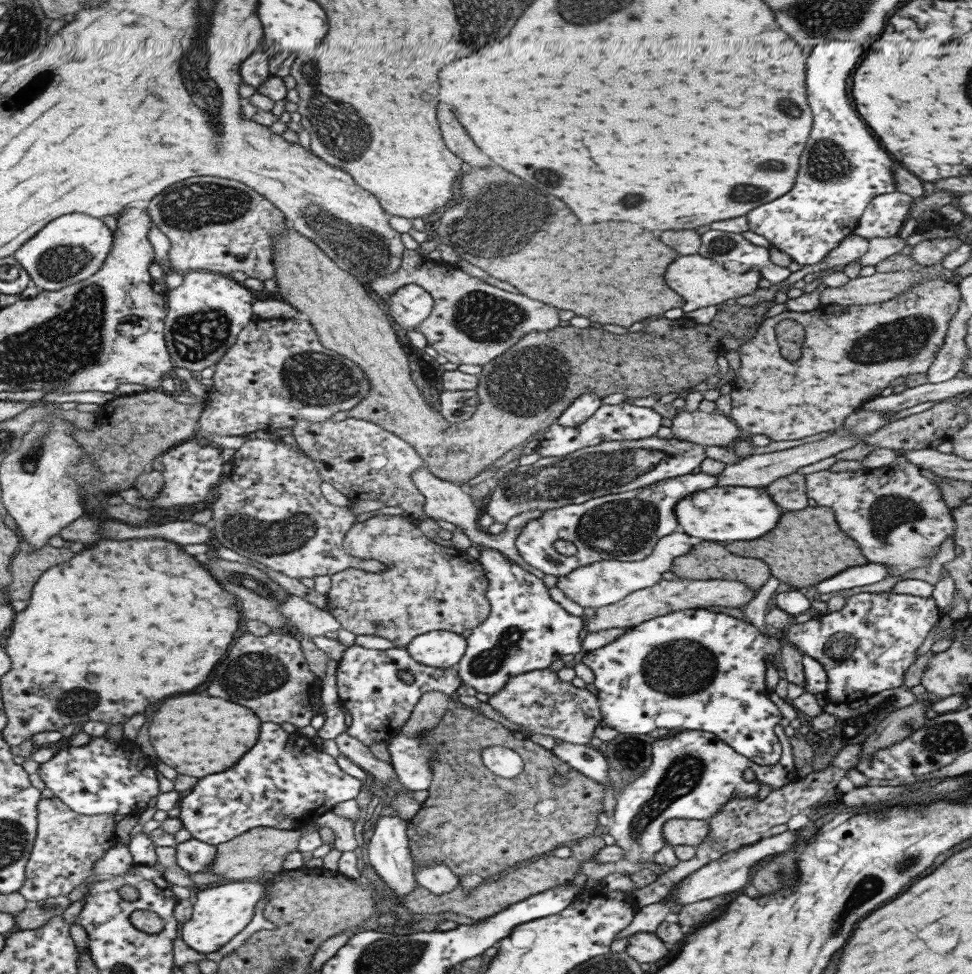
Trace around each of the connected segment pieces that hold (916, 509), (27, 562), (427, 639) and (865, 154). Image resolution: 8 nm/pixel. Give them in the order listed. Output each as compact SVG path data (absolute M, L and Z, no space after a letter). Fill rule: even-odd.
M897 453L894 462L883 468L862 468L856 472L819 470L804 476L808 498L832 510L839 530L859 546L866 560L889 568L887 578L903 576L909 570L929 566L929 560L935 556L939 544L954 535L955 521L949 515L937 485L920 476L919 468L906 462L902 454Z
M18 540L17 547L9 563L11 583L6 588L10 600L13 601L27 600L31 594L31 586L41 573L73 556L68 548L55 548L49 544L33 550L33 546Z
M451 631L418 634L404 647L415 661L437 668L453 667L465 652L466 639Z
M827 40L827 44L823 42L821 46L817 44L811 48L811 54L805 62L805 90L813 114L813 126L799 158L793 186L783 196L756 206L744 214L748 230L766 238L771 246L785 252L793 262L801 266L821 262L829 250L833 250L847 234L851 234L871 198L895 191L891 158L879 148L875 138L867 132L865 124L857 118L857 112L851 108L845 92L845 80L857 66L857 60L865 52L865 46L857 42Z

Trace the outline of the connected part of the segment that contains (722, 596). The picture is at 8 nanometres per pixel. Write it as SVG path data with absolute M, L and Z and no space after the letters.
M673 578L672 580L659 579L653 586L634 590L624 596L622 600L611 605L599 606L593 617L587 617L584 625L584 633L607 630L607 628L630 628L641 622L663 616L664 614L675 613L679 610L697 609L710 606L729 608L740 608L744 606L755 592L749 590L743 582L725 581L719 579L685 579Z

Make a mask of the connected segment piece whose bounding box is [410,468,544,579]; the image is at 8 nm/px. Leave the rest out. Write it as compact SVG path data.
M419 468L418 470L415 470L414 473L410 475L410 478L411 482L413 482L413 486L421 492L424 498L423 508L421 508L421 515L423 515L423 517L429 517L434 521L445 520L445 522L455 524L461 528L462 533L467 536L472 545L497 550L508 560L519 565L522 570L529 572L539 579L544 576L544 574L539 572L537 568L529 566L529 564L527 564L523 558L519 556L517 549L514 547L515 537L519 534L521 527L525 525L525 521L527 521L527 519L539 517L539 515L543 513L543 510L527 510L527 512L521 512L521 514L517 514L517 516L511 516L511 518L509 518L506 522L505 530L501 531L498 535L490 535L477 525L477 520L479 520L481 512L480 509L476 508L473 505L473 502L471 502L471 494L468 490L464 489L460 485L432 476L426 468Z

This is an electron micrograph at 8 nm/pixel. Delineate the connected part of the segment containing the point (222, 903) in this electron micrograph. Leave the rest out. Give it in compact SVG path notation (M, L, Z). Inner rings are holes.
M233 881L217 887L201 887L195 894L189 920L178 924L178 938L199 954L216 952L249 923L255 913L255 903L263 897L263 891L265 889L259 882Z

